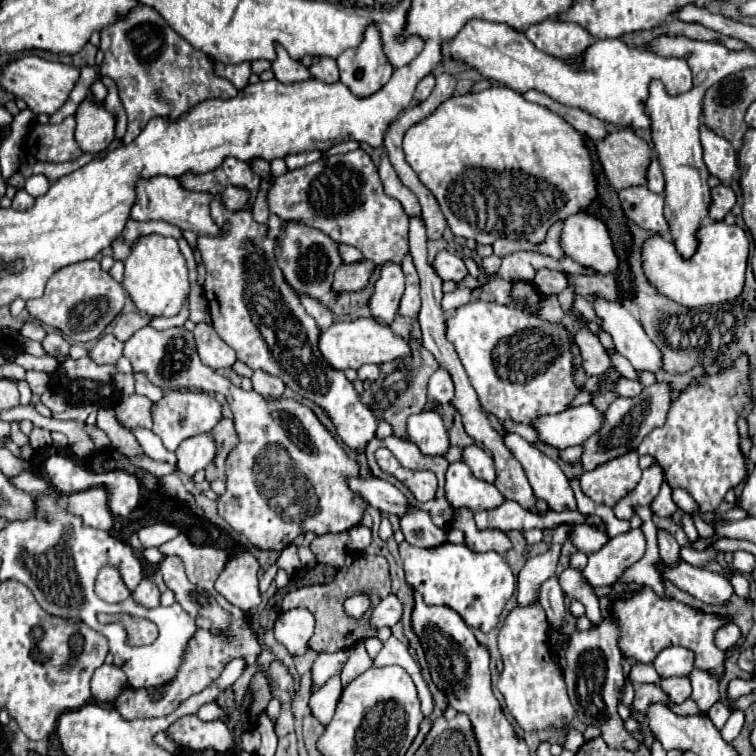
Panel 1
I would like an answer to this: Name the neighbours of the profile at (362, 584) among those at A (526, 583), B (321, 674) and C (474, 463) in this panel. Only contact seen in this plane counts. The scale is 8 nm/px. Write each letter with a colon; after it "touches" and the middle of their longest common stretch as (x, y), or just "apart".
A: apart
B: touches (334, 651)
C: apart

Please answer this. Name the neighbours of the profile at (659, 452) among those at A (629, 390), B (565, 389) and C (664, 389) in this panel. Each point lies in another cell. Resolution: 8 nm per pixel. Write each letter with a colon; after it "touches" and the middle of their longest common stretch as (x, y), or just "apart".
A: apart
B: apart
C: touches (659, 426)

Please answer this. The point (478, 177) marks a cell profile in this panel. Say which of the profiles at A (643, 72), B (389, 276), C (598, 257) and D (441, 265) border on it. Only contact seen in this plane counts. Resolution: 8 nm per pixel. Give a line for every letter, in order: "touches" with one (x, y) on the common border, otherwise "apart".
A: touches (507, 86)
B: apart
C: touches (575, 212)
D: apart

